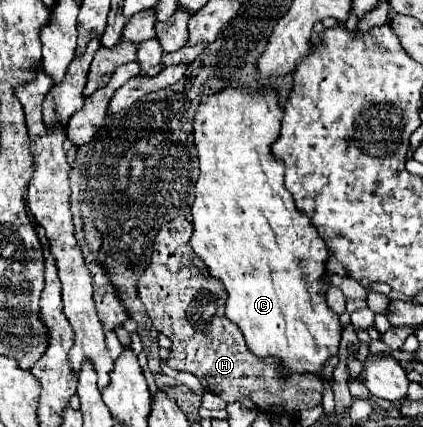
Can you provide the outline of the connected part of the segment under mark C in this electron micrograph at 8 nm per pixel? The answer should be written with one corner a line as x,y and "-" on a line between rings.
224,88
202,100
194,118
200,176
192,204
192,248
206,262
210,274
224,284
228,292
226,318
240,328
248,350
256,358
274,358
280,364
278,374
282,378
294,372
320,376
322,364
338,352
342,322
326,302
330,288
326,276
326,244
284,188
284,162
272,156
272,144
280,134
280,120
282,108
278,106
278,94
274,90

